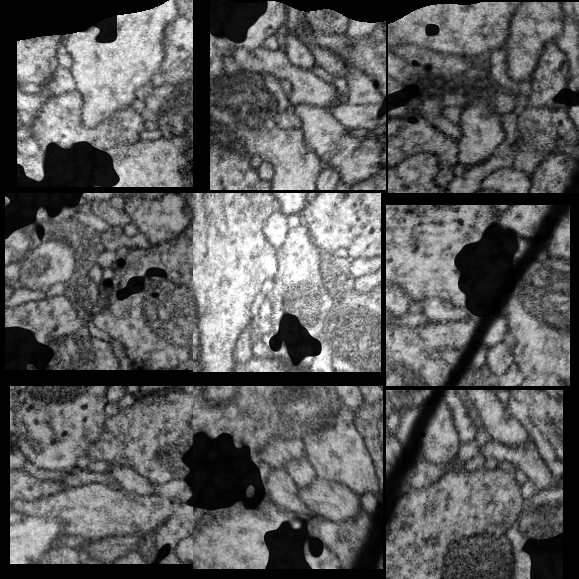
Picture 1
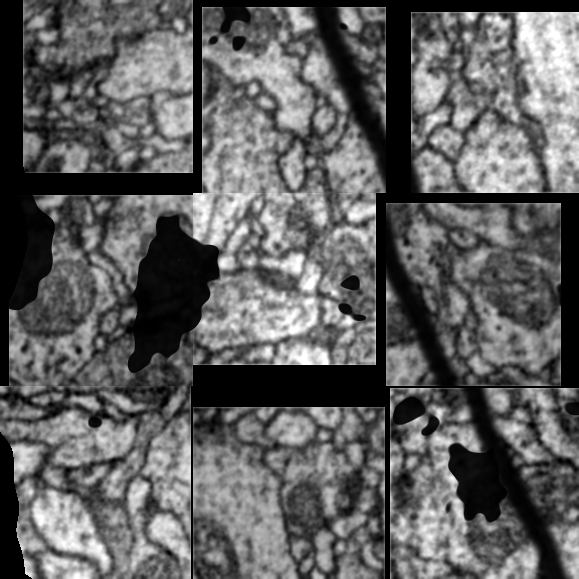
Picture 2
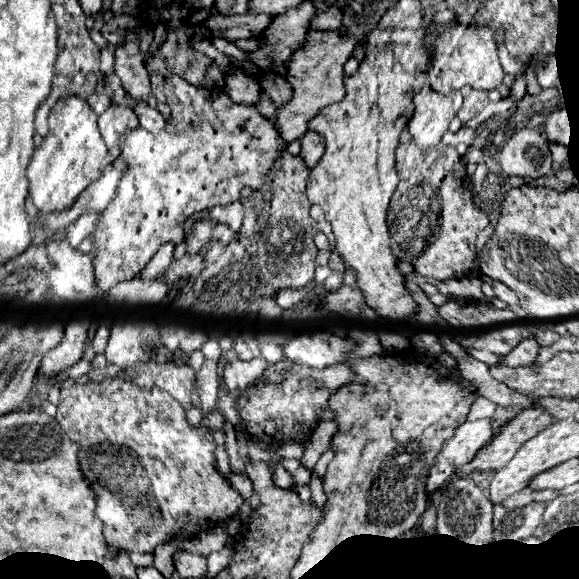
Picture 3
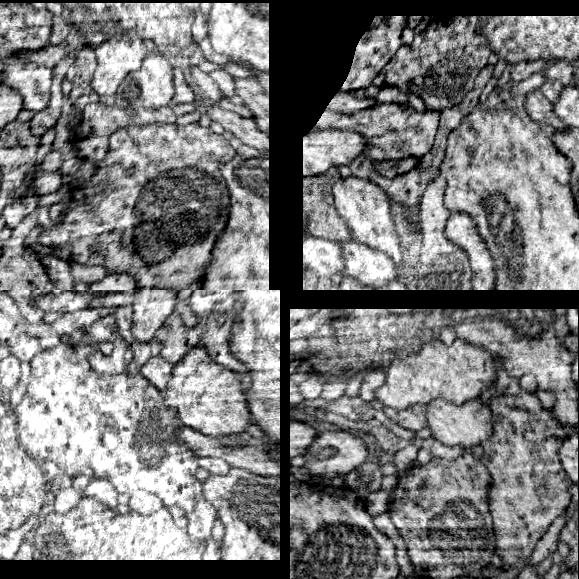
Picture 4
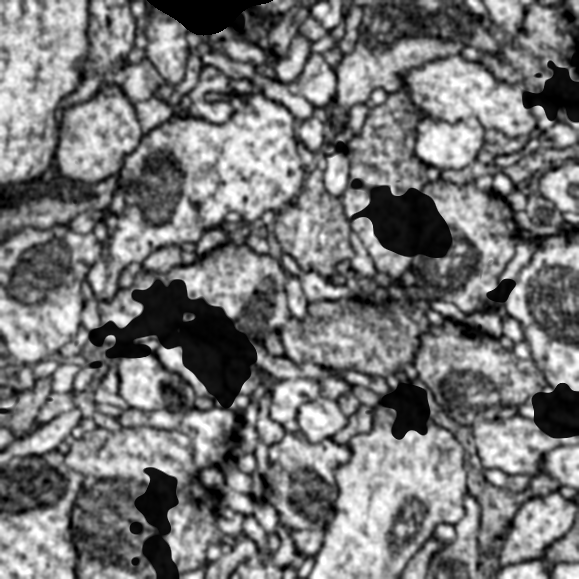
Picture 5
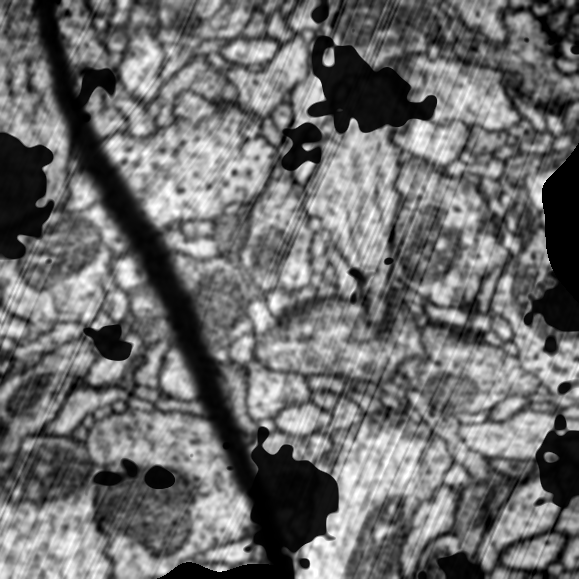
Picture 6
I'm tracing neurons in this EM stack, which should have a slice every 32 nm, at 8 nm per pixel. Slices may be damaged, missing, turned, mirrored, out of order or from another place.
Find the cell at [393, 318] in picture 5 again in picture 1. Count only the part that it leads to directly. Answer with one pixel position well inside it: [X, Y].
[235, 430]

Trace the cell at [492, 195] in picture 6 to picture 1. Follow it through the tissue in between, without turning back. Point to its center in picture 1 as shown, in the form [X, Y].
[108, 260]

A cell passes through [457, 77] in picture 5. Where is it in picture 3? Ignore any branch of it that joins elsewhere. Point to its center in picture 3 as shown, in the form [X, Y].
[455, 55]

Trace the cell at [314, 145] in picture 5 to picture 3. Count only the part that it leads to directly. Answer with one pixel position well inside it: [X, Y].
[281, 92]

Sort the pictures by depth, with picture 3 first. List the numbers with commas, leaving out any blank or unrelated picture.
3, 1, 6, 2, 4, 5

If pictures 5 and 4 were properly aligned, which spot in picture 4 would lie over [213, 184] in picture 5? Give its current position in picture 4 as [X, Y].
[103, 436]

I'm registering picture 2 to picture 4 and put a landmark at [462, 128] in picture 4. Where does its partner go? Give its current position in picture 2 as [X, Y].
[164, 433]

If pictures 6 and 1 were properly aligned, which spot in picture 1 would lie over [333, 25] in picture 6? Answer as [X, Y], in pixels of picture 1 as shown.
[276, 104]

